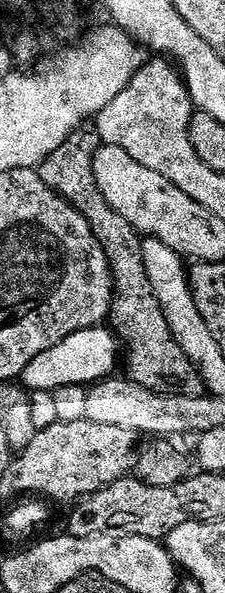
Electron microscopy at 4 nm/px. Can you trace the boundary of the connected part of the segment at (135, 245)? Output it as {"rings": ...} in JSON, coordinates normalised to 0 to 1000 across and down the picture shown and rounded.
{"rings":[[[351,216],[320,229],[302,229],[302,236],[284,236],[284,243],[267,243],[267,250],[249,250],[249,256],[218,260],[187,278],[164,282],[164,290],[196,304],[196,310],[213,310],[213,317],[231,317],[280,337],[320,344],[320,351],[338,351],[356,358],[356,364],[373,364],[373,371],[391,371],[427,405],[444,405],[444,411],[480,432],[480,445],[507,474],[507,504],[489,514],[480,550],[551,585],[556,636],[573,637],[582,644],[622,648],[622,654],[658,654],[698,664],[911,671],[924,659],[907,641],[889,634],[880,621],[853,614],[853,607],[836,607],[836,600],[818,600],[818,587],[800,587],[800,580],[782,580],[782,567],[764,567],[764,553],[747,553],[747,540],[729,540],[729,519],[711,519],[711,506],[693,506],[693,491],[676,486],[676,472],[658,472],[658,459],[640,454],[640,432],[631,430],[636,396],[618,395],[604,384],[587,384],[587,378],[569,378],[569,371],[551,371],[551,364],[533,364],[533,358],[516,358],[516,351],[498,351],[498,344],[480,344],[480,337],[462,337],[462,324],[444,324],[444,310],[427,310],[418,265],[462,241],[449,229],[436,228],[431,218],[382,218]]]}

